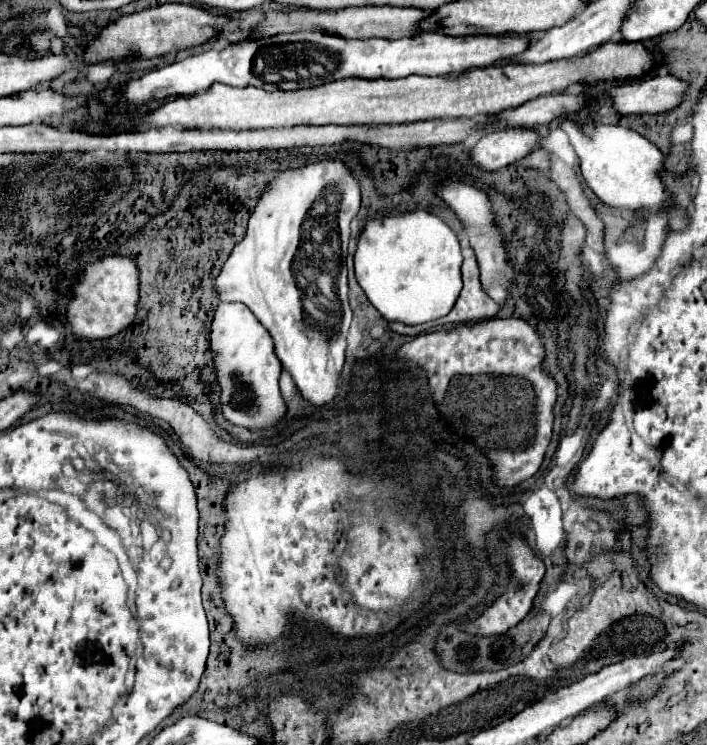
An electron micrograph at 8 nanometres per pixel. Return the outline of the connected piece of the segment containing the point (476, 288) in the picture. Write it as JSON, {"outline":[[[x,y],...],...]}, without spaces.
{"outline":[[[472,255],[464,257],[462,263],[462,279],[464,287],[460,291],[460,297],[456,299],[456,305],[452,311],[436,321],[430,321],[426,325],[402,325],[402,323],[392,323],[392,329],[400,335],[422,335],[430,331],[438,331],[444,327],[460,325],[460,323],[470,323],[470,321],[484,321],[490,317],[496,317],[500,307],[480,289],[480,279],[478,279],[478,263]]]}

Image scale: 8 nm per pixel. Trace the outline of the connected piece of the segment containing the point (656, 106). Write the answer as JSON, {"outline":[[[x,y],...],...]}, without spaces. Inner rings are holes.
{"outline":[[[658,73],[652,79],[612,87],[612,105],[618,113],[668,113],[674,111],[688,93],[688,83],[670,75]]]}

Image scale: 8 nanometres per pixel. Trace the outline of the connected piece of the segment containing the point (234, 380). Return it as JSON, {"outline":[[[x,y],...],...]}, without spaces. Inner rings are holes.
{"outline":[[[220,303],[212,317],[210,353],[214,375],[220,387],[220,409],[228,423],[250,431],[268,431],[286,415],[286,405],[280,395],[278,379],[282,365],[274,355],[272,337],[256,321],[244,303]]]}

